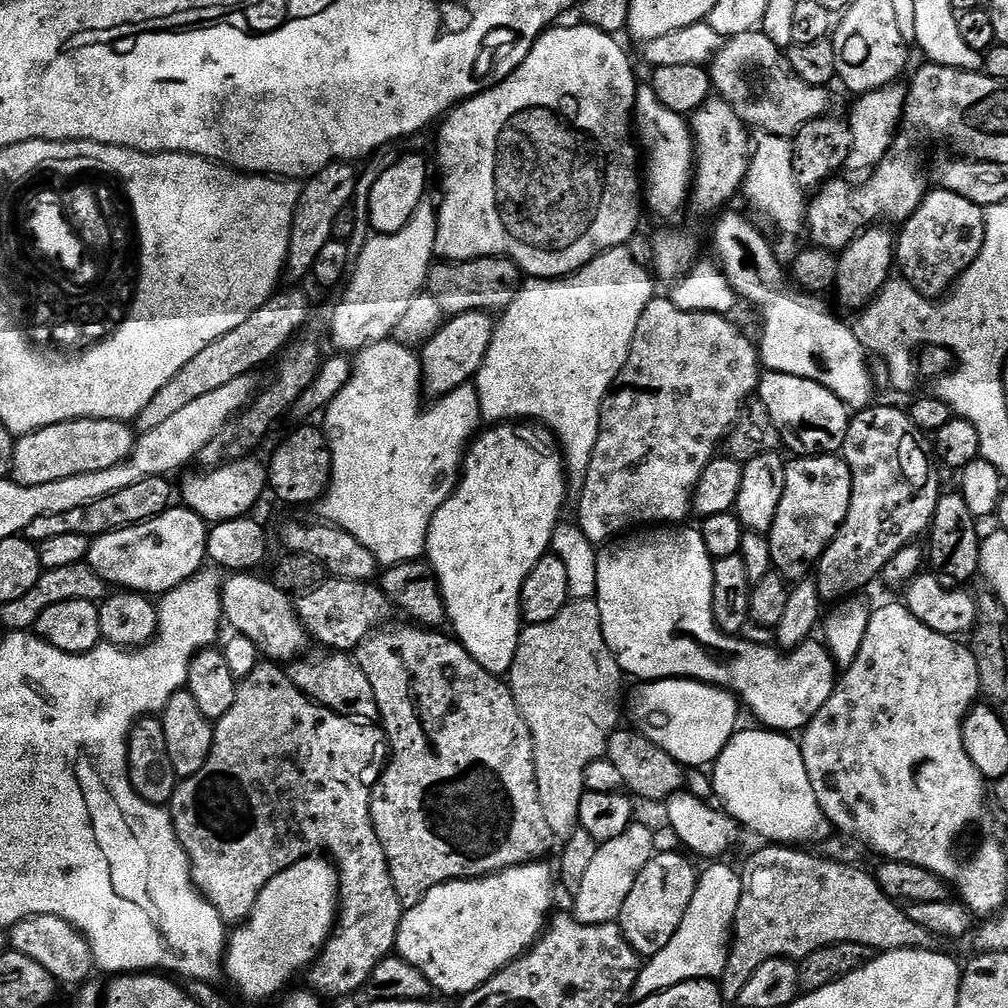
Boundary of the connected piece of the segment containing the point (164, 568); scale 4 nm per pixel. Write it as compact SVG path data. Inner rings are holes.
M169 506L153 520L131 524L95 537L88 546L86 563L102 578L105 585L120 590L143 592L159 598L174 590L205 567L208 560L210 524L185 506Z

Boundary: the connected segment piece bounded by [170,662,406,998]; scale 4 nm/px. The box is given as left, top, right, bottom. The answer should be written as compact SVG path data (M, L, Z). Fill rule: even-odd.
M261 662L249 676L243 677L237 683L234 706L230 706L230 710L226 710L226 714L221 720L215 721L214 742L210 750L210 758L206 758L206 766L202 766L202 770L198 770L198 774L185 776L177 783L176 793L170 805L172 825L177 838L180 839L182 850L188 855L188 865L192 867L192 882L196 885L196 891L201 896L205 896L210 902L210 906L214 906L214 910L218 910L218 914L228 926L239 925L248 919L249 914L252 913L254 902L258 902L258 894L262 894L262 890L270 882L270 878L282 874L282 870L294 866L299 860L312 858L317 854L327 854L331 857L336 865L336 871L340 873L338 915L332 935L324 943L324 949L320 951L320 955L317 956L307 973L309 982L313 984L311 987L324 998L327 996L348 998L353 995L351 992L356 992L359 988L363 989L367 985L374 966L378 966L378 962L382 962L382 958L393 955L400 919L404 917L406 911L400 895L396 893L396 887L388 869L388 859L378 834L366 830L366 828L364 832L364 828L360 824L344 824L344 764L349 764L350 767L357 768L360 772L366 771L376 760L376 751L380 748L380 740L382 741L382 732L379 727L368 722L357 722L347 716L340 716L337 712L332 712L320 704L315 704L309 696L303 696L298 691L294 682L290 682L287 671L283 667L272 662ZM332 748L337 748L340 751L333 760Z

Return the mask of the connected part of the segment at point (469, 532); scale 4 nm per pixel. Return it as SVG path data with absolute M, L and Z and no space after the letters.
M505 422L481 431L469 443L456 491L436 511L428 527L427 563L431 564L448 611L447 623L474 662L495 676L511 672L518 650L522 621L522 582L543 556L549 555L552 535L561 523L560 511L568 496L570 481L563 455L551 439L543 440L528 422Z

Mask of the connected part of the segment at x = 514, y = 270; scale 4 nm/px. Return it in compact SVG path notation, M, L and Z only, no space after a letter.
M479 256L477 260L449 260L433 263L428 270L427 295L438 302L445 317L467 312L503 313L520 292L522 273L507 256Z

